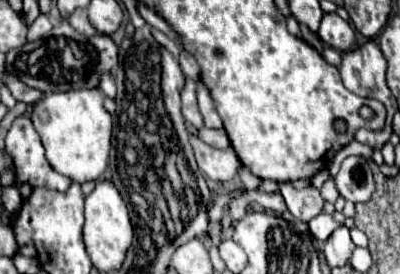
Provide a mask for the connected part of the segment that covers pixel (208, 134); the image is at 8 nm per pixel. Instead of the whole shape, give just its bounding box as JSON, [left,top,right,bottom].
[198,127,230,149]

